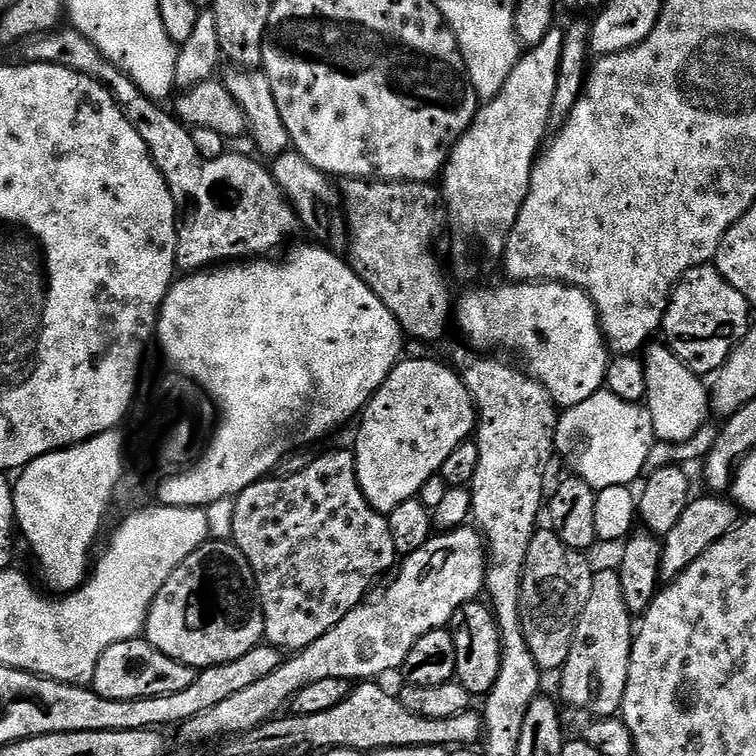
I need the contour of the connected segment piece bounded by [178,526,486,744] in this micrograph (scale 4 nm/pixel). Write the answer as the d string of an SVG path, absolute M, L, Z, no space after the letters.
M465 526L445 531L443 534L433 535L431 540L422 546L422 550L414 550L414 554L403 557L399 565L400 573L396 580L388 584L388 589L377 600L369 599L358 605L338 626L326 630L318 642L310 642L300 652L289 655L280 663L274 674L254 682L254 686L246 686L246 690L234 694L218 702L210 710L202 710L194 718L179 725L178 732L188 744L204 744L207 740L216 740L219 736L231 738L241 736L243 732L254 730L268 720L279 717L289 707L290 701L302 686L310 686L310 682L318 682L325 678L342 678L349 682L372 682L376 676L384 676L387 672L395 673L406 662L406 654L410 654L410 646L422 638L422 634L430 634L435 628L448 628L454 614L463 604L471 604L477 599L476 595L484 592L484 574L486 571L486 545L483 536L475 527Z

